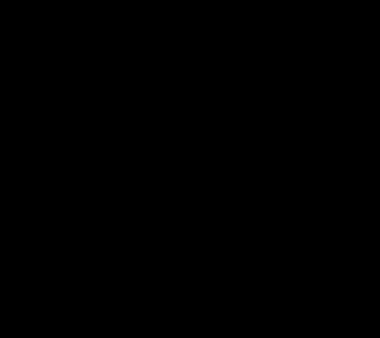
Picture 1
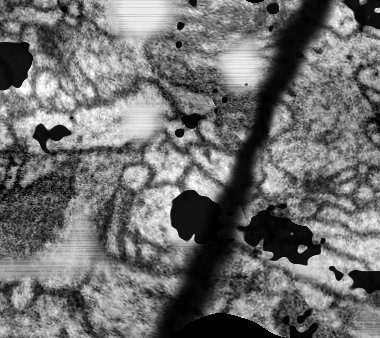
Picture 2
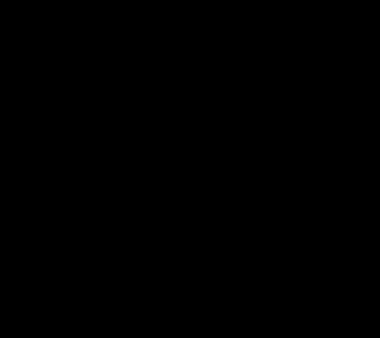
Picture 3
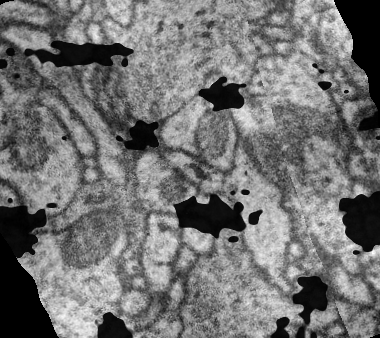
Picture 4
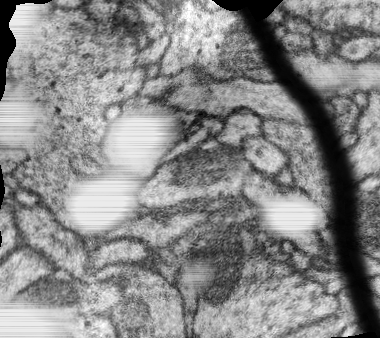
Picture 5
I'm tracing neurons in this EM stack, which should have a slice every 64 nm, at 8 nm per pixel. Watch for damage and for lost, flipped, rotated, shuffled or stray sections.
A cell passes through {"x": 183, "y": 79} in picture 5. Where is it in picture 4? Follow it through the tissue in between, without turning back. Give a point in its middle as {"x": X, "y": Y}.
{"x": 266, "y": 227}

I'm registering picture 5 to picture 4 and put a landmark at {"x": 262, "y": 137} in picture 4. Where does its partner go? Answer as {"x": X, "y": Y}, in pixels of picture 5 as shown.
{"x": 195, "y": 77}

